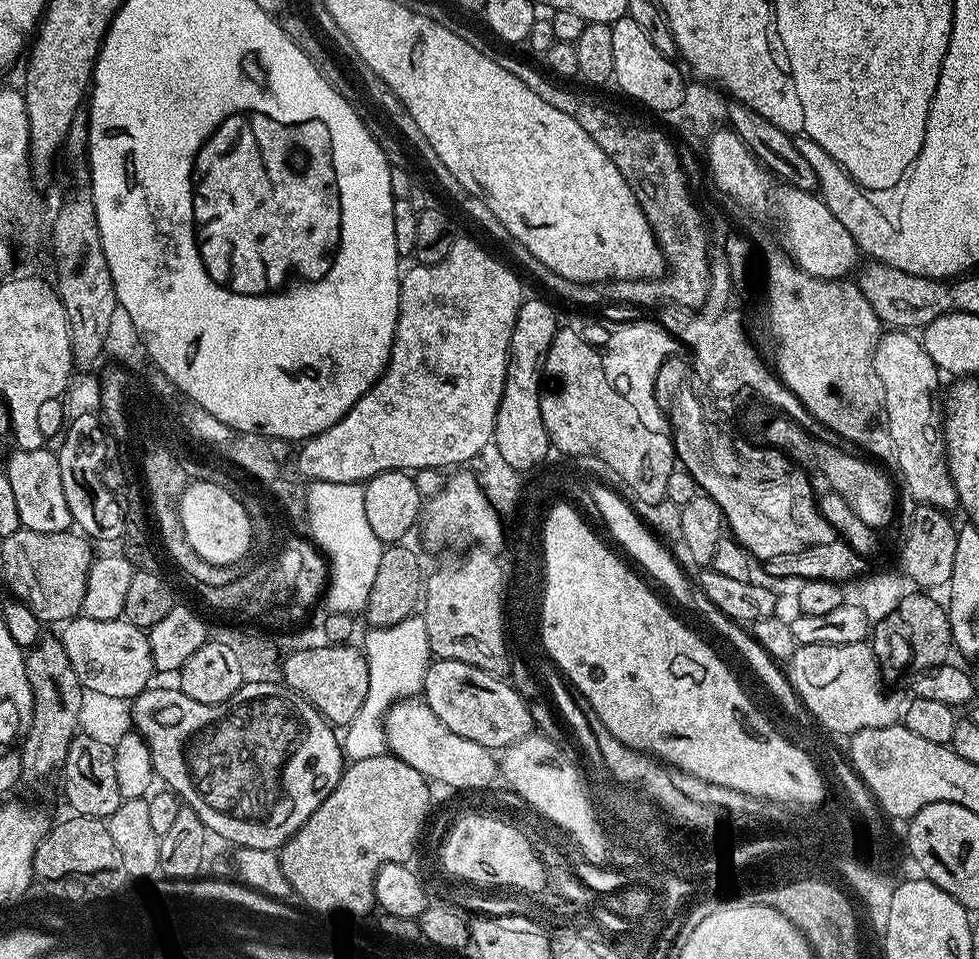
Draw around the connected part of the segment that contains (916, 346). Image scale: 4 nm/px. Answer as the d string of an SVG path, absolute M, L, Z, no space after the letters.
M888 330L874 345L872 366L882 393L882 419L888 425L890 438L894 438L894 450L898 450L895 471L904 479L909 494L920 504L951 513L958 501L956 487L948 473L944 434L941 425L937 423L937 413L935 416L932 412L924 412L920 420L916 417L923 410L924 404L932 400L932 387L936 384L938 369L930 354L926 354L923 343L912 336L915 335L908 330Z

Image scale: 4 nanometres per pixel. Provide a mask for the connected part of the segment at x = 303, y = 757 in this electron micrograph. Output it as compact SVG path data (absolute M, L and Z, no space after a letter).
M280 682L267 684L244 683L225 704L203 704L194 702L188 695L179 690L171 692L168 688L149 687L135 697L131 705L131 719L138 729L140 736L148 744L152 752L153 770L160 780L164 779L169 789L176 794L181 801L186 802L187 807L196 809L202 822L214 830L214 834L221 836L229 845L234 844L237 849L254 847L258 850L279 850L287 844L288 839L295 835L307 820L318 810L318 806L334 790L334 786L340 781L340 776L346 767L346 757L342 747L341 737L337 729L329 724L327 718L313 706L307 696L294 691Z

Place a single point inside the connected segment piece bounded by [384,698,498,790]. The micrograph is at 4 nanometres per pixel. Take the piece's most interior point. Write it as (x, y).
(415, 735)

